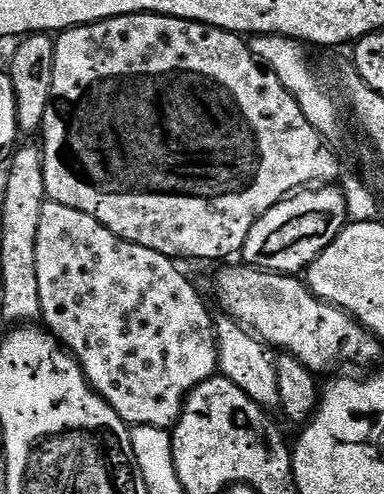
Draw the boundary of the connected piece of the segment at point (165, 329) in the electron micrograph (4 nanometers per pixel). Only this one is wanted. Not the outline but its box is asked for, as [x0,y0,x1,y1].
[36,200,219,427]

